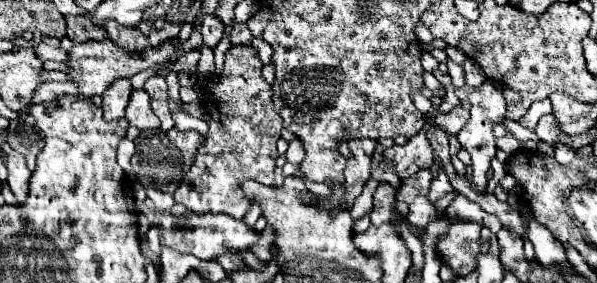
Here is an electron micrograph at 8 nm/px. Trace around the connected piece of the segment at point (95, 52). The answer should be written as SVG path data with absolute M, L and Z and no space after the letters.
M105 39L101 43L97 41L83 41L83 43L75 43L73 51L69 53L71 57L71 77L73 83L77 83L79 87L79 97L91 97L91 95L101 95L113 81L117 79L131 79L135 73L155 67L155 65L165 65L177 51L177 43L181 43L179 39L167 39L161 43L161 47L151 47L143 53L127 53L123 51L117 43L113 43L111 39Z

